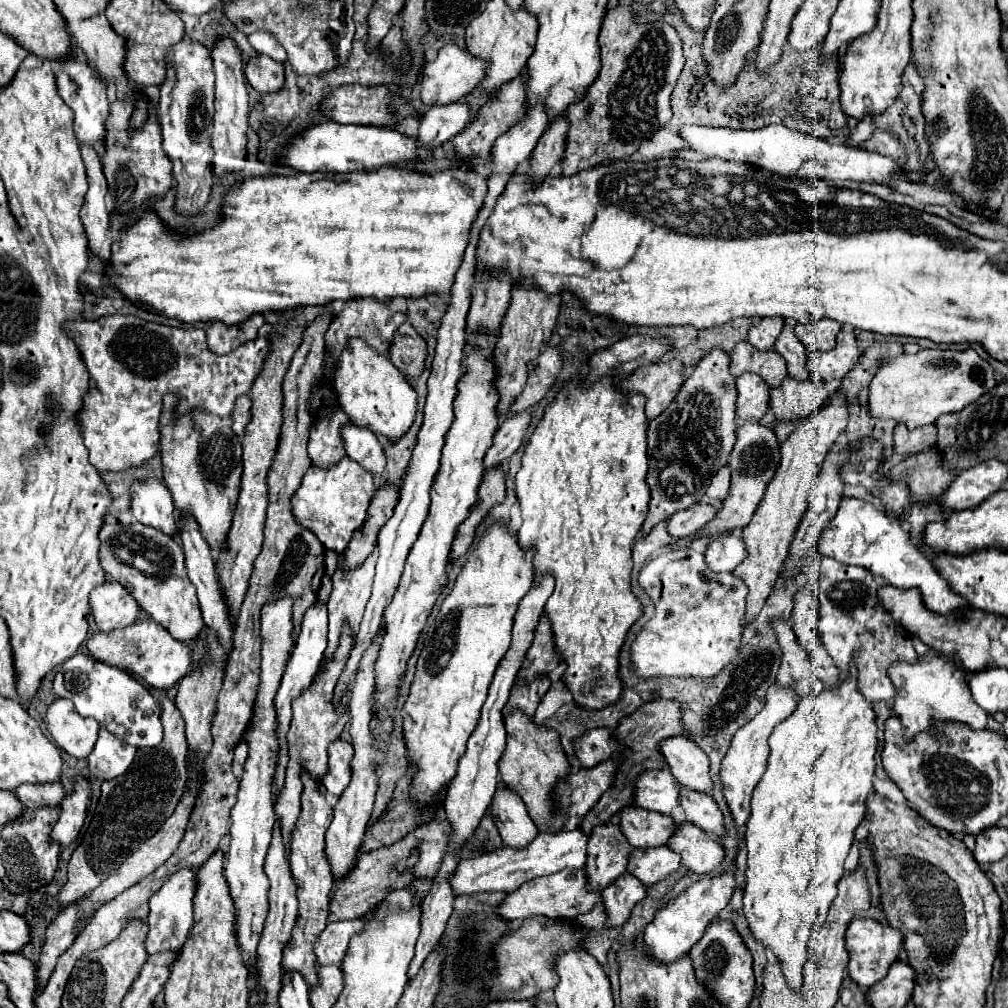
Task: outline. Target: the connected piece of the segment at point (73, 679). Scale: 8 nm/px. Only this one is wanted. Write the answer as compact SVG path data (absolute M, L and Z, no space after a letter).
M77 653L59 667L53 679L53 689L57 697L71 699L79 715L97 719L99 725L133 747L157 747L163 739L163 727L159 721L161 705L151 697L143 683L119 667L105 665L89 655Z

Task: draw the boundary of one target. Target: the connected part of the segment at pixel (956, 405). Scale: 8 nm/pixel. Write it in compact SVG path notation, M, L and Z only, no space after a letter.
M921 349L915 355L885 359L869 385L869 413L877 419L895 419L909 429L931 425L945 413L955 413L973 403L995 385L993 367L973 349Z

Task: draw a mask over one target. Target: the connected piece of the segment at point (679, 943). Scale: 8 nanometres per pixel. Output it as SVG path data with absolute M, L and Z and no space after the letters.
M733 863L725 873L701 879L687 887L679 897L671 899L663 909L659 909L653 917L653 921L645 927L643 941L649 945L649 951L655 959L661 959L665 963L675 961L677 957L689 953L689 949L703 937L707 925L719 917L719 911L729 903L737 883L735 883L735 871L737 865Z

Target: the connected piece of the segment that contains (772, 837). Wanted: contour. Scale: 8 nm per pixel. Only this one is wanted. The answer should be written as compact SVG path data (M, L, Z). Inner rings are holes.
M851 667L849 675L845 681L839 683L839 687L835 689L825 689L819 695L811 695L801 699L801 703L797 705L797 709L793 711L791 717L787 717L783 723L779 723L779 727L775 727L775 731L769 737L769 759L767 759L767 769L761 777L761 781L757 783L755 791L753 791L753 801L751 801L751 817L747 821L747 831L745 831L745 847L747 847L747 867L745 867L745 887L743 887L743 913L749 925L749 931L753 935L753 939L757 943L761 943L765 949L771 949L777 957L777 961L783 967L783 975L787 979L787 985L791 987L791 991L801 987L803 975L801 975L801 967L807 961L807 941L811 937L813 931L819 931L821 925L825 923L827 911L833 903L833 899L837 897L837 883L843 875L843 863L845 857L849 855L853 837L855 837L855 829L857 825L863 821L865 817L865 799L875 791L873 789L873 777L875 777L875 751L877 751L877 727L875 727L875 713L873 713L873 705L863 699L863 695L857 689L857 669Z

